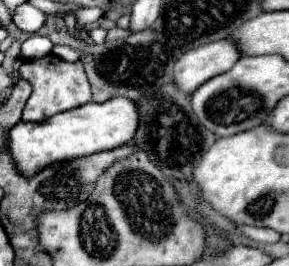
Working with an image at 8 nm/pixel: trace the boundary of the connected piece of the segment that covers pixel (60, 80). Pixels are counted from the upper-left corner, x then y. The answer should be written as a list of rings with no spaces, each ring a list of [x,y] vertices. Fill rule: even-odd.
[[[48,54],[48,56],[38,58],[38,60],[24,60],[18,72],[20,72],[22,80],[28,80],[32,84],[32,96],[26,102],[24,120],[40,122],[44,118],[58,114],[58,112],[78,108],[78,106],[88,104],[92,100],[90,82],[84,74],[82,62],[64,62],[62,58]]]

